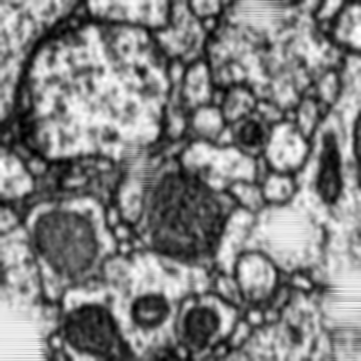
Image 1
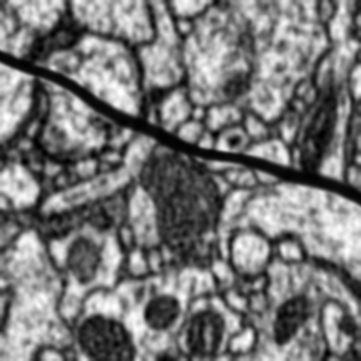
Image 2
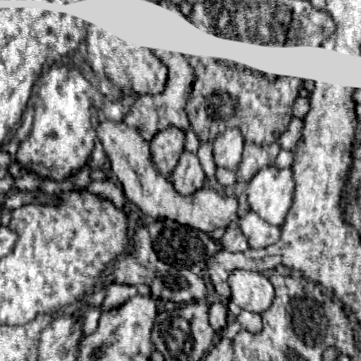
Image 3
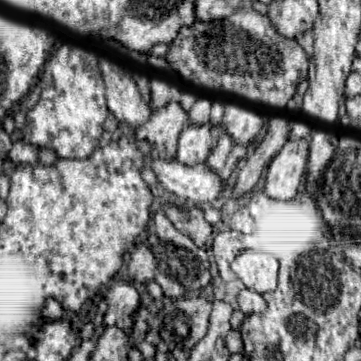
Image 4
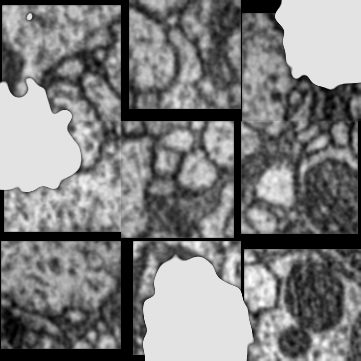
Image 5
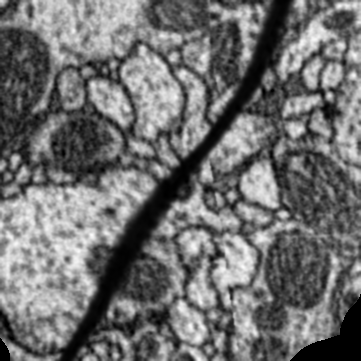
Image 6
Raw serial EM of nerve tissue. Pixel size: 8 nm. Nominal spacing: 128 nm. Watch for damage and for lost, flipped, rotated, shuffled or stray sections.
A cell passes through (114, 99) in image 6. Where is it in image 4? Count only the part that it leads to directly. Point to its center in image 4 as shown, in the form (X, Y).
(123, 100)

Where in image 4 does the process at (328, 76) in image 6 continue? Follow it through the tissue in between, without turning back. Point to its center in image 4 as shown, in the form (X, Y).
(357, 108)

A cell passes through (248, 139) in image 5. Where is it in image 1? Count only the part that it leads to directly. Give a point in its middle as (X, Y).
(237, 103)

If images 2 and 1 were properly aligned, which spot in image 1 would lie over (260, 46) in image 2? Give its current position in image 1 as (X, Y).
(274, 45)

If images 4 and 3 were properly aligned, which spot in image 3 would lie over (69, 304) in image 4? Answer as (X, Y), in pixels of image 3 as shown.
(63, 324)

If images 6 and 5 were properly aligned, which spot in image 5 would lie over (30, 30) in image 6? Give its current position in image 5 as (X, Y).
(17, 15)

